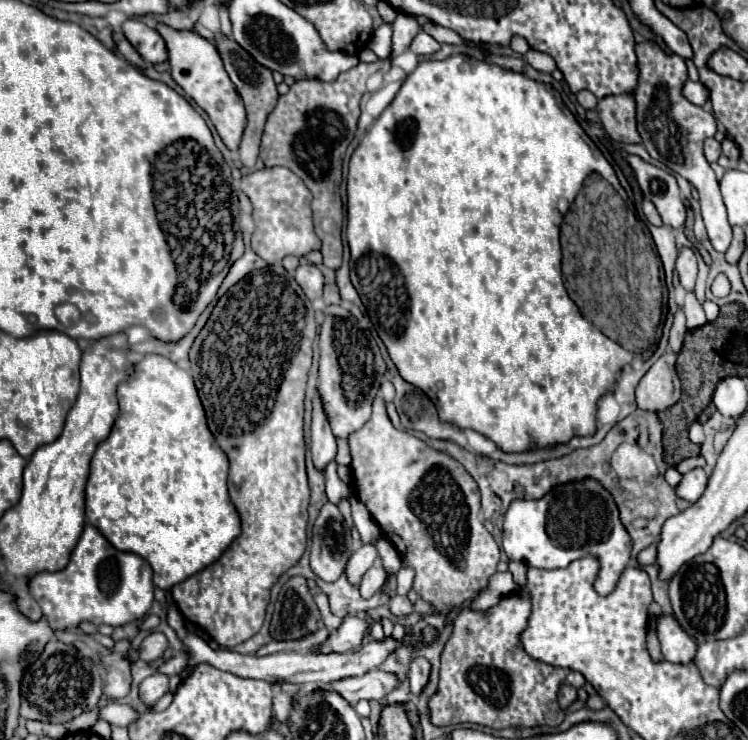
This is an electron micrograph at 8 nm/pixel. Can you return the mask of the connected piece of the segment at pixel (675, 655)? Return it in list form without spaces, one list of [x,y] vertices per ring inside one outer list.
[[[660,617],[658,621],[658,639],[662,645],[662,655],[668,663],[694,663],[696,643],[678,627],[676,619]]]

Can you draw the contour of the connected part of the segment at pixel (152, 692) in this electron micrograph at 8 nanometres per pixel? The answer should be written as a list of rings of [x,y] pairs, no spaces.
[[[160,673],[150,675],[138,687],[138,695],[146,705],[154,705],[166,691],[168,691],[168,677]]]

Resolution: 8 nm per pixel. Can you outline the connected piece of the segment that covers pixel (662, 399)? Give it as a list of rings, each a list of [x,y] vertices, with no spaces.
[[[662,355],[636,387],[636,403],[644,411],[664,411],[680,399],[680,379],[676,375],[676,355]]]

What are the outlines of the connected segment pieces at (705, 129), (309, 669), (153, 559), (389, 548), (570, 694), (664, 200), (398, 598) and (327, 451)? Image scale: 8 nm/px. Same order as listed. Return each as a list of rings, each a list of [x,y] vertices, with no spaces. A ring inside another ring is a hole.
[[[648,41],[636,45],[636,55],[640,69],[640,85],[634,93],[634,99],[638,103],[638,131],[642,143],[652,159],[664,163],[668,169],[682,175],[696,187],[696,191],[700,193],[702,217],[708,231],[708,239],[716,251],[726,253],[732,241],[732,227],[726,219],[726,207],[718,189],[718,179],[702,155],[704,139],[716,133],[716,119],[712,113],[684,99],[682,85],[688,79],[688,73],[686,63],[678,55],[666,53],[656,43]]]
[[[174,603],[168,605],[168,613],[166,613],[166,621],[168,625],[176,631],[178,639],[182,641],[186,653],[188,653],[188,667],[196,667],[200,663],[208,663],[220,671],[228,671],[234,673],[238,677],[250,677],[250,679],[264,679],[268,683],[332,683],[332,681],[340,681],[346,677],[360,677],[372,669],[378,669],[392,653],[396,653],[402,645],[406,645],[406,639],[394,639],[384,637],[382,641],[374,641],[370,639],[368,643],[364,643],[360,649],[356,649],[356,653],[274,653],[268,657],[258,657],[258,655],[242,655],[242,653],[234,653],[234,651],[226,651],[226,649],[218,649],[214,651],[202,637],[198,637],[196,633],[186,629],[186,623],[178,611],[178,607]]]
[[[144,355],[144,359],[134,363],[132,375],[118,385],[118,403],[120,403],[118,419],[116,419],[110,435],[98,445],[98,449],[92,457],[92,463],[90,463],[90,475],[88,475],[88,483],[86,483],[86,521],[92,527],[96,527],[118,551],[128,551],[128,553],[136,553],[136,555],[144,557],[154,571],[154,575],[152,575],[154,585],[168,591],[172,585],[192,577],[194,573],[202,571],[204,567],[208,567],[216,559],[220,559],[224,549],[240,535],[240,517],[238,517],[238,511],[234,509],[234,505],[230,503],[228,489],[226,489],[228,457],[222,453],[222,449],[216,445],[212,433],[208,431],[204,407],[200,403],[200,397],[198,397],[198,391],[196,391],[196,385],[192,381],[190,373],[176,367],[170,359],[166,359],[162,355]]]
[[[384,537],[376,539],[376,541],[374,541],[374,545],[376,545],[378,559],[380,559],[380,565],[384,567],[386,575],[396,575],[396,573],[398,573],[398,569],[400,569],[400,565],[402,565],[402,561],[400,561],[400,555],[398,555],[396,547],[394,547],[388,539],[384,539]]]
[[[564,683],[564,685],[560,687],[560,693],[558,693],[558,703],[560,703],[560,707],[566,711],[574,701],[576,701],[576,689],[574,689],[572,685]]]
[[[628,153],[626,161],[634,169],[644,197],[648,197],[656,205],[664,225],[672,227],[672,229],[684,227],[686,207],[684,207],[680,187],[678,187],[674,175],[670,175],[668,171],[664,171],[660,167],[650,165],[648,161],[640,159],[638,155]]]
[[[391,594],[389,600],[390,612],[395,616],[406,616],[413,612],[413,605],[407,596]]]
[[[318,393],[312,399],[312,405],[312,459],[318,469],[324,469],[336,455],[336,437],[328,425],[328,417],[324,417],[324,403]]]

